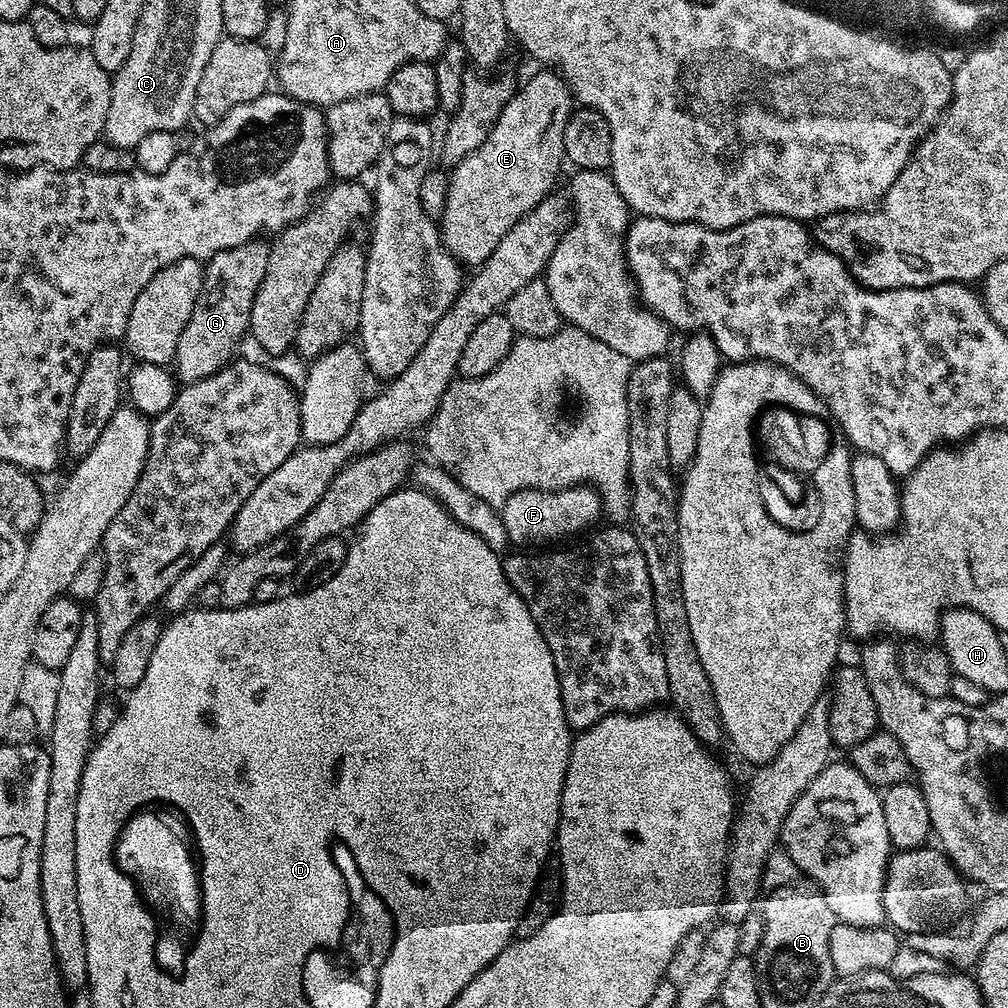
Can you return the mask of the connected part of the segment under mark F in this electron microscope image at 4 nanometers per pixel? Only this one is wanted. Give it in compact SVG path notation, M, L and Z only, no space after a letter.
M591 486L559 488L556 492L547 492L541 488L527 488L510 494L510 498L498 510L505 524L509 541L516 546L528 546L531 540L556 540L559 536L568 536L571 532L591 529L599 516L602 516L600 495Z

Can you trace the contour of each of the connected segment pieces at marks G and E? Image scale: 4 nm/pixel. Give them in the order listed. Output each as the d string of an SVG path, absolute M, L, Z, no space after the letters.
M249 242L240 246L234 246L230 250L215 252L208 257L204 264L204 281L198 301L194 304L193 313L187 322L185 330L178 340L178 350L175 351L173 360L174 372L181 383L192 383L204 377L210 377L219 372L229 363L229 356L238 338L249 329L249 314L252 312L252 300L264 274L268 261L269 245Z
M544 70L548 72L536 72L524 85L517 87L513 91L512 96L506 102L506 106L502 110L502 114L498 118L498 122L494 126L494 130L490 130L490 134L486 138L486 142L482 142L476 150L469 154L466 158L462 158L462 162L458 162L450 172L448 179L448 193L445 195L444 209L438 216L438 231L440 239L448 253L456 257L461 265L473 264L479 266L483 264L486 258L490 258L490 254L494 250L494 246L498 246L498 242L506 235L517 222L520 217L525 216L534 206L538 206L544 201L544 197L553 191L552 183L556 180L556 175L560 172L560 160L565 159L564 154L564 131L566 130L566 122L568 117L574 111L574 97L568 83L564 81L564 77L555 70Z

